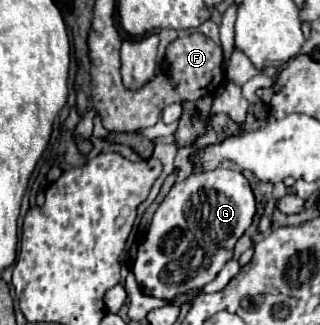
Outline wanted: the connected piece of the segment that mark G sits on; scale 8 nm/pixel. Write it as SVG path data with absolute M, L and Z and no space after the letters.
M216 168L206 174L192 174L184 182L174 184L164 202L158 206L144 244L138 248L132 272L144 294L166 298L176 306L192 302L204 284L216 278L222 266L232 258L236 240L246 232L256 214L256 200L248 180L242 172L230 168Z

